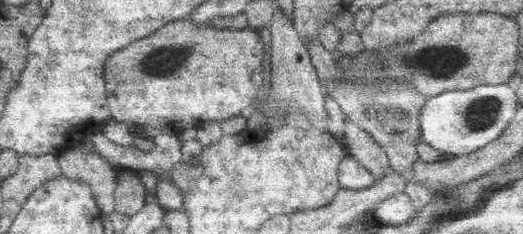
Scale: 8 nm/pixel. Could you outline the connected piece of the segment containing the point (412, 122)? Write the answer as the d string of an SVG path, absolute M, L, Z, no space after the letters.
M320 39L305 44L311 55L312 64L316 67L317 76L322 82L323 89L328 89L332 98L338 102L351 122L359 128L369 132L376 139L377 144L385 151L393 172L405 176L407 185L405 192L411 198L415 213L421 211L435 196L436 193L423 187L416 179L412 178L412 167L418 159L418 142L421 141L421 122L419 113L421 107L427 103L427 96L419 95L411 83L391 83L389 87L379 85L364 85L364 83L347 83L347 80L339 81L340 71L337 67L335 53L326 51L320 43Z

